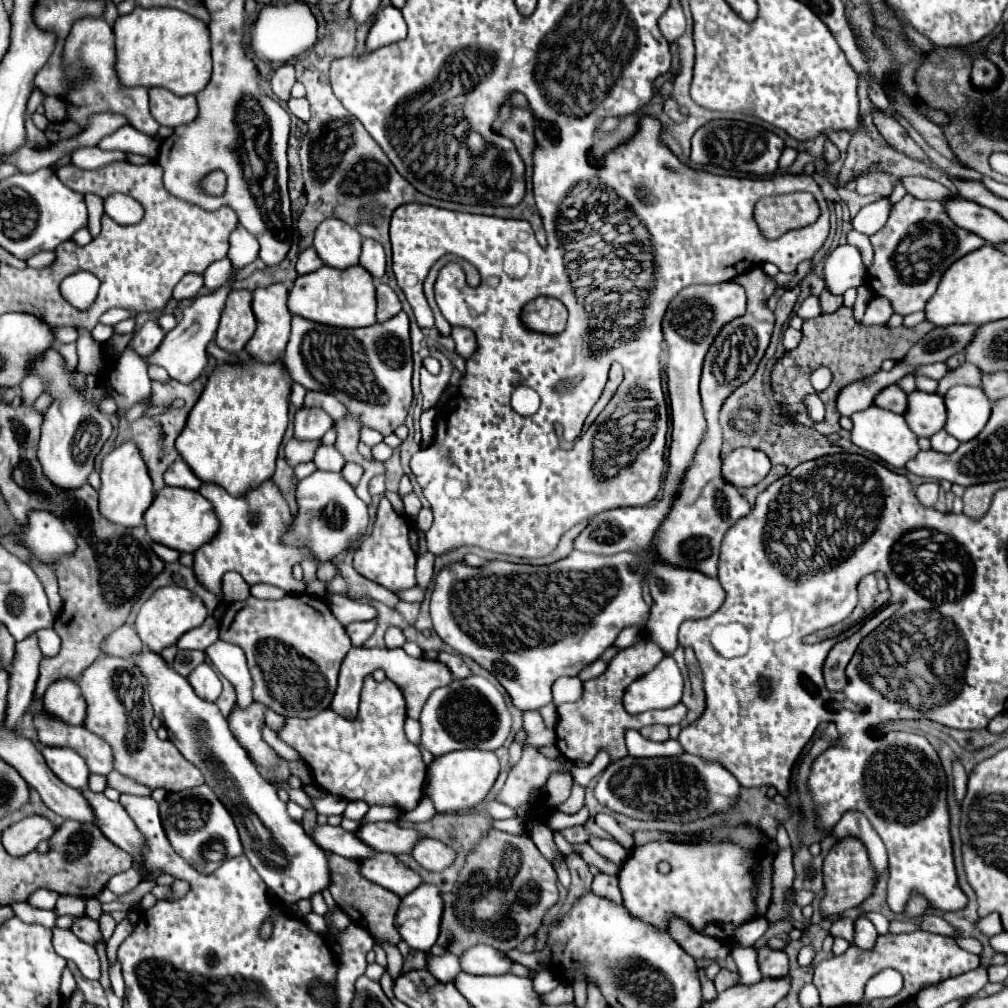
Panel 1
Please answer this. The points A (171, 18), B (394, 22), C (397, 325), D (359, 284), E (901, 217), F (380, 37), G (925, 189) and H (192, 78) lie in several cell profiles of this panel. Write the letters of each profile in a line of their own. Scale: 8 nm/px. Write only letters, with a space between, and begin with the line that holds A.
A H
B F
C
D
E
G

